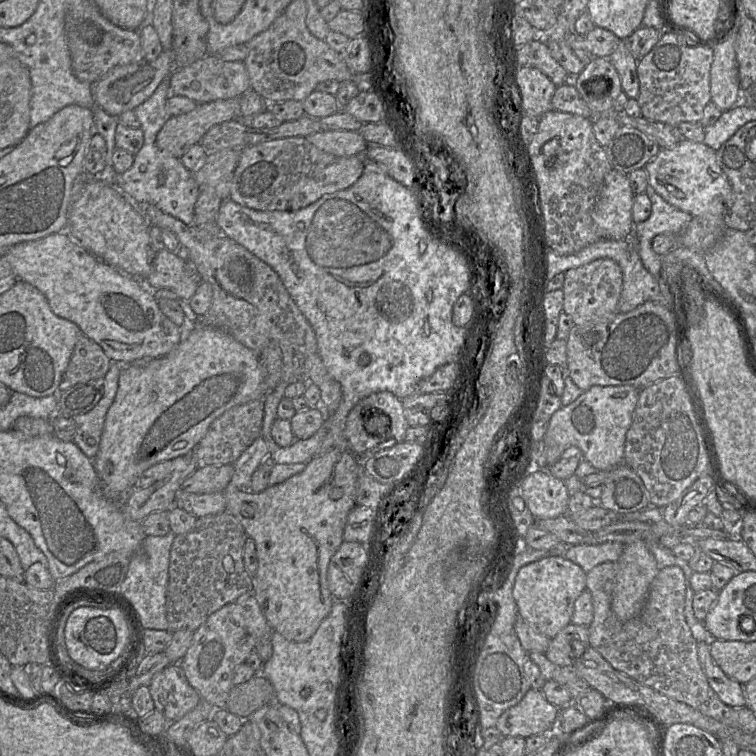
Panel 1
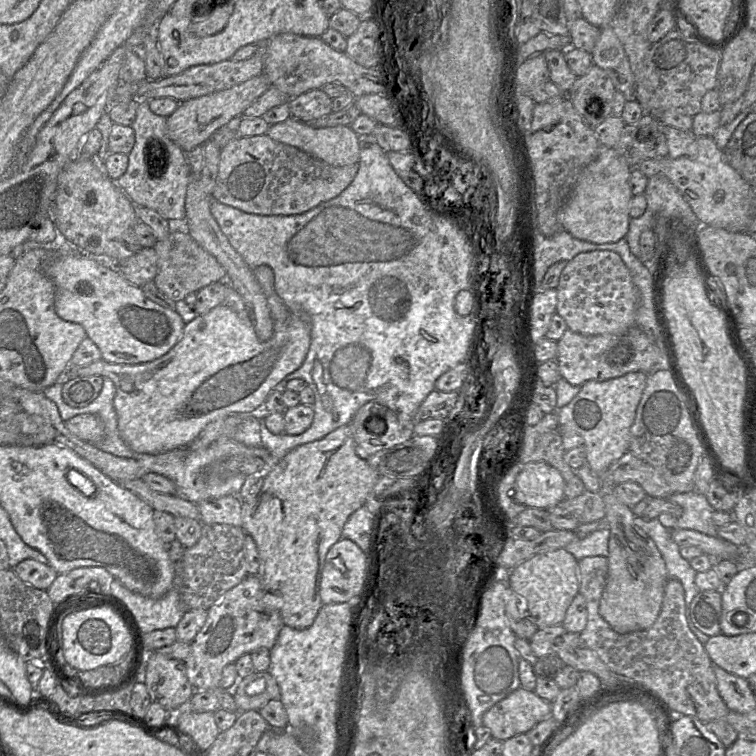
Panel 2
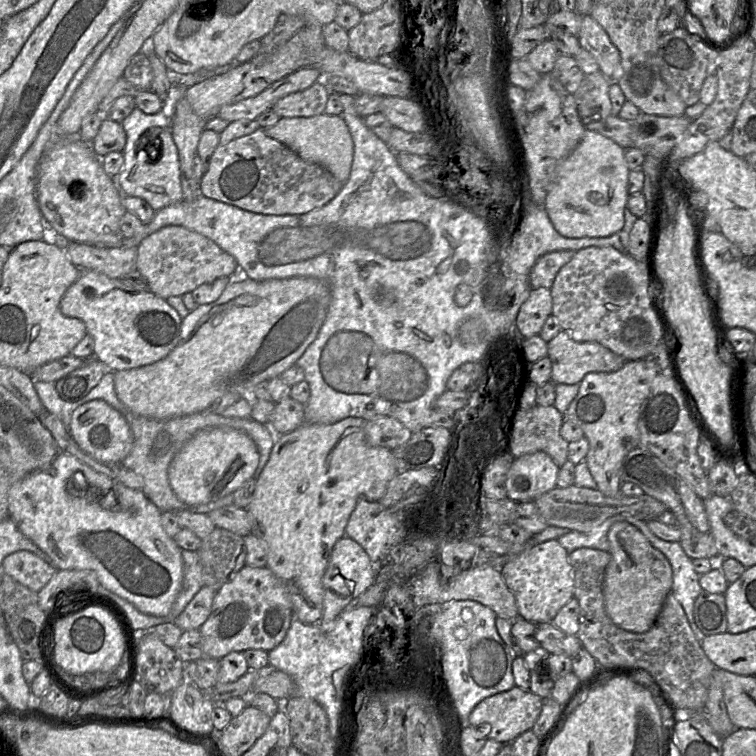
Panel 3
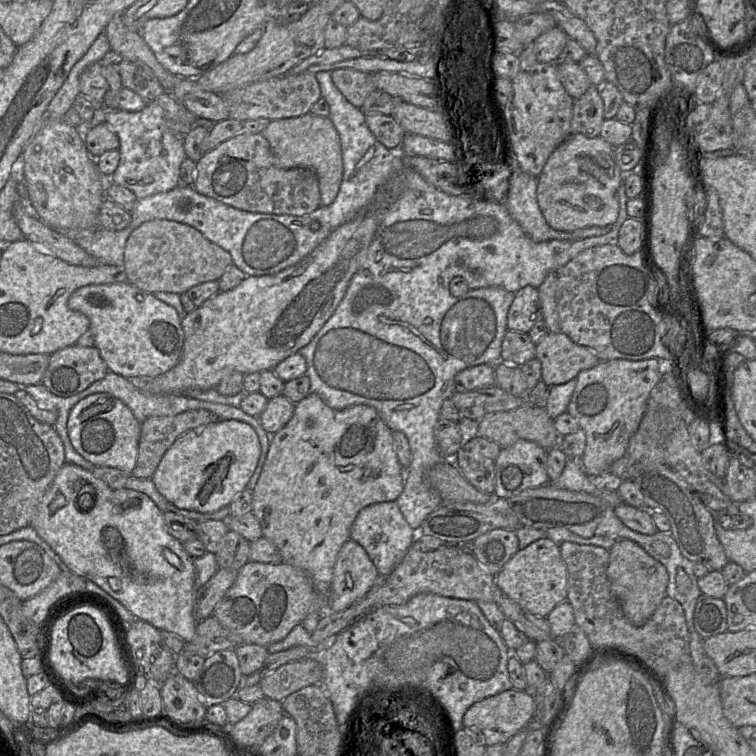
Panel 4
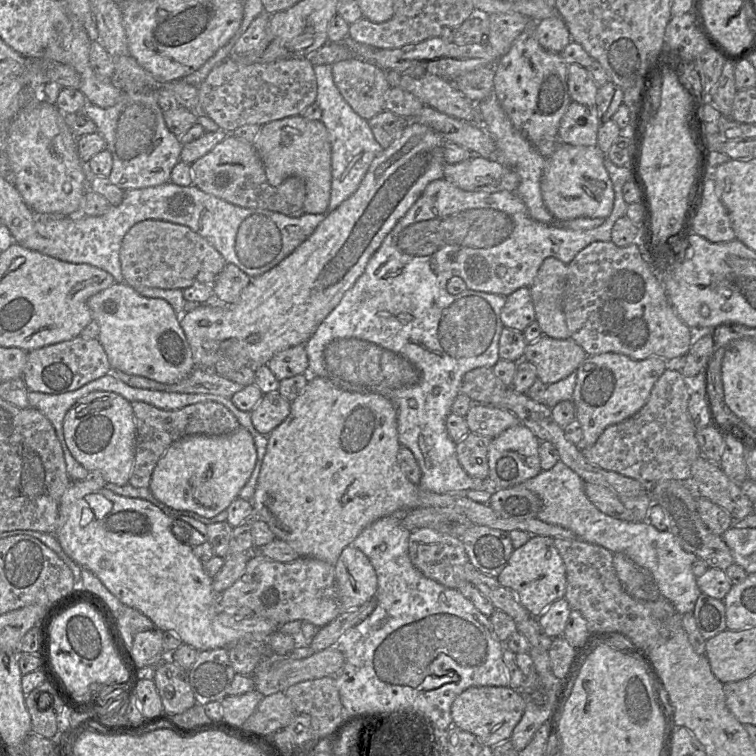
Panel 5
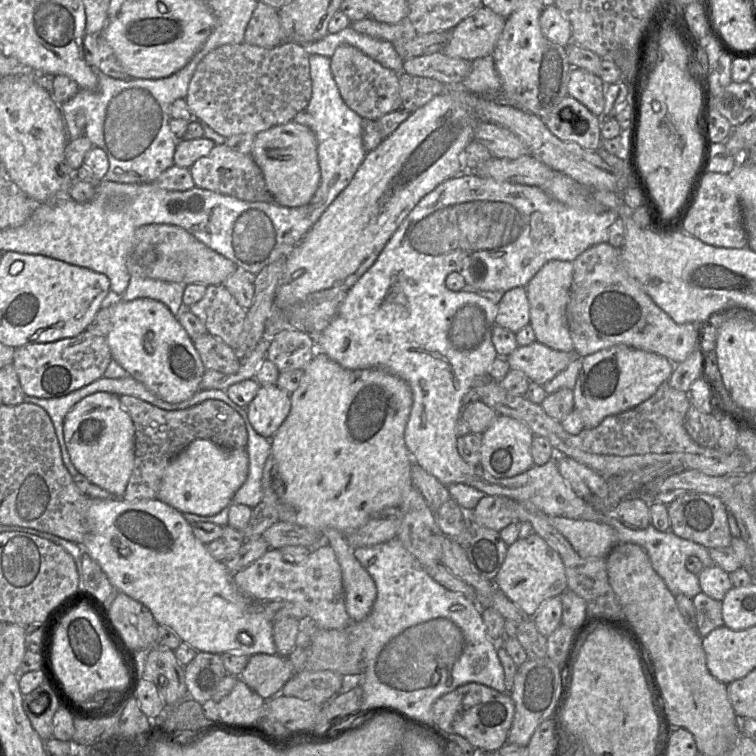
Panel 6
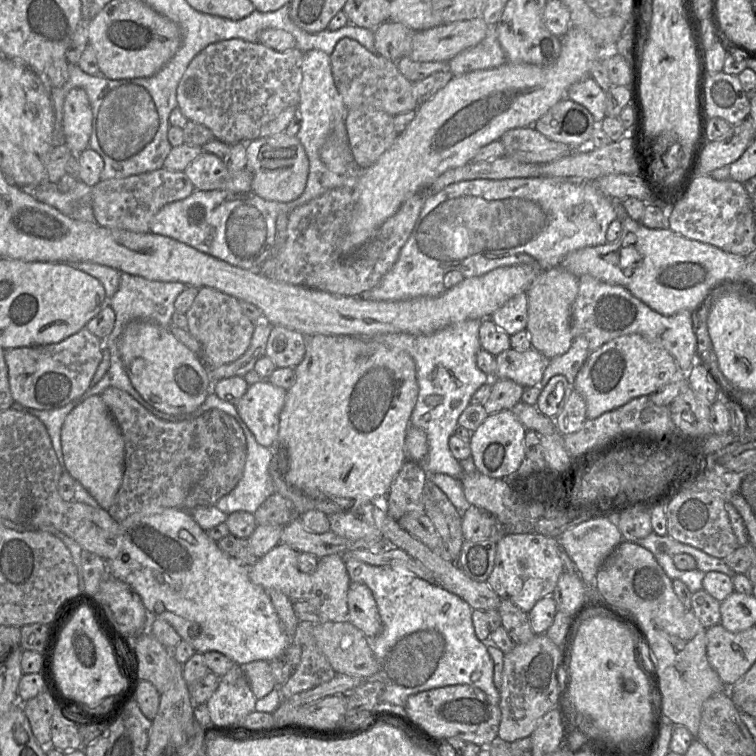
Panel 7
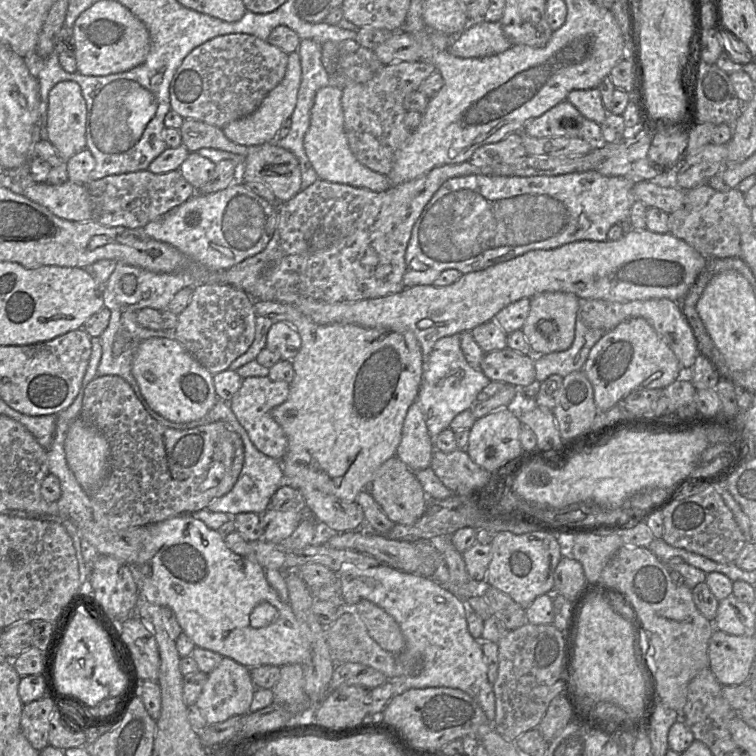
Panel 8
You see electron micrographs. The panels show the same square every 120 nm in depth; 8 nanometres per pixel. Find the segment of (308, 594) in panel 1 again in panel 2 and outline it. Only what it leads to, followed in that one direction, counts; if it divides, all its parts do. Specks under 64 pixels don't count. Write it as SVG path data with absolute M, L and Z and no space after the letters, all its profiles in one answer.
M349 424L338 427L319 440L292 449L268 467L258 495L241 504L242 528L254 539L260 557L256 576L261 583L263 602L280 614L284 625L302 630L313 624L323 606L320 582L329 549L342 538L347 519L364 506L380 475L366 459L356 454Z

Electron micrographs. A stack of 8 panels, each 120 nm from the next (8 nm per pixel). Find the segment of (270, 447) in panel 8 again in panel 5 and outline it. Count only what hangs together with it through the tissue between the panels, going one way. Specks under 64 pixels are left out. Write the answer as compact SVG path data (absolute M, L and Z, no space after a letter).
M275 391L264 394L250 415L255 429L267 436L286 419L290 411L291 402Z

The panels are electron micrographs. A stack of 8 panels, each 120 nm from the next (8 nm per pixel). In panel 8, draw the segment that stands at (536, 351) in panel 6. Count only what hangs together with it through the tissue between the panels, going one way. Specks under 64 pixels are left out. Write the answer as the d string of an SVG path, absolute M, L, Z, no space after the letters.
M508 347L502 350L495 350L484 355L479 369L491 380L500 381L506 384L523 388L536 380L535 361L533 360L533 352L530 348L529 354L522 354Z

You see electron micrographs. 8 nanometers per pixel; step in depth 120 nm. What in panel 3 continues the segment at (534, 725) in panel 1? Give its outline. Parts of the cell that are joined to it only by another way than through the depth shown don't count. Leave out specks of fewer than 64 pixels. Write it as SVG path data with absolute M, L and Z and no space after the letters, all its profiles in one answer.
M514 686L508 691L500 692L480 701L472 710L469 722L472 726L483 723L490 725L488 739L494 739L502 744L512 743L520 734L531 730L543 706L543 699L530 690Z

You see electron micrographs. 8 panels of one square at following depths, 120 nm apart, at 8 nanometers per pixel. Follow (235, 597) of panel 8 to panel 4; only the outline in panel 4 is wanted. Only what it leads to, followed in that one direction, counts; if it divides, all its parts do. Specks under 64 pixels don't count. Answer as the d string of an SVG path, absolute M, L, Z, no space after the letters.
M65 462L47 488L30 526L70 571L94 582L138 619L189 642L198 623L194 615L197 589L193 558L166 531L163 513L146 494L126 488L112 489L91 471Z

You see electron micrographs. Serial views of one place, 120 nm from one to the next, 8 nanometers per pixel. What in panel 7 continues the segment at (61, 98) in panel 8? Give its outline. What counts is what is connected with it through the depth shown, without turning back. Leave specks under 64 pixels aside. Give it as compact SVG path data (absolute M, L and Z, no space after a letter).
M73 88L63 106L64 144L73 155L79 155L89 145L92 130L92 110L84 89Z

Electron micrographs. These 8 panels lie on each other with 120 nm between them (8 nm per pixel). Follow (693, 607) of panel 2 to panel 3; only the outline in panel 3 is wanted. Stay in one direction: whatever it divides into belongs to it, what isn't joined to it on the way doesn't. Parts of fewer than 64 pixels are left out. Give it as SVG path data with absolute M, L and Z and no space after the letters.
M702 589L695 600L693 616L696 626L705 636L727 632L724 594L712 594Z

